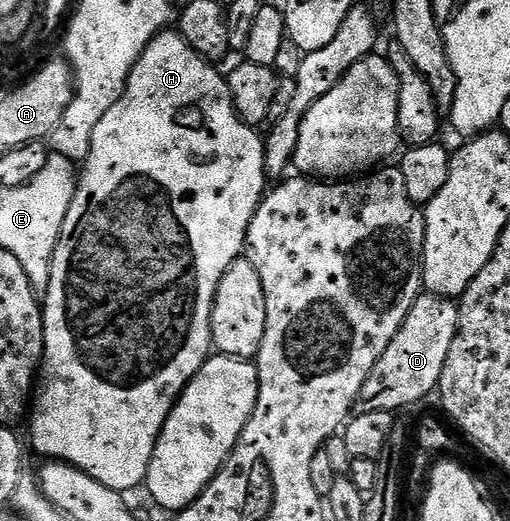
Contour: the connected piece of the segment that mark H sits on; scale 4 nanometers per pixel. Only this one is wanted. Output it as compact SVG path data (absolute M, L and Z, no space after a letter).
M163 31L150 40L134 64L122 98L110 108L104 119L100 119L100 123L96 123L96 131L92 131L90 154L81 166L78 190L72 199L72 207L68 207L68 215L64 219L64 227L60 231L60 239L50 264L50 282L42 305L46 352L42 355L36 396L28 417L30 445L44 457L42 459L66 462L86 472L97 483L123 495L145 482L154 448L168 415L177 405L186 384L202 370L211 356L210 316L218 284L231 263L243 256L246 232L268 189L263 138L239 119L230 88L226 86L226 78L214 69L217 68L211 62L205 61L200 54L192 51L192 47L188 47L186 40L177 31Z

